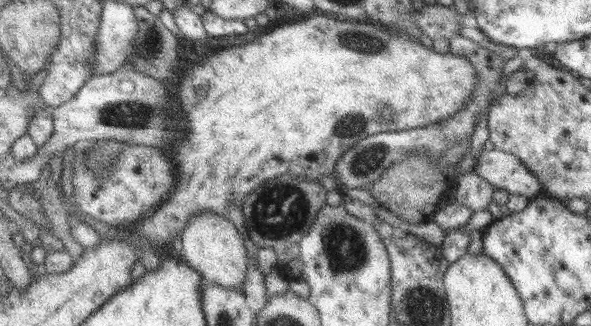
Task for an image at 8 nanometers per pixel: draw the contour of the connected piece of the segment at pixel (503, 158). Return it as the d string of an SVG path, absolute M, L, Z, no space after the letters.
M498 149L484 150L473 170L495 189L529 199L540 195L539 179L515 156Z

